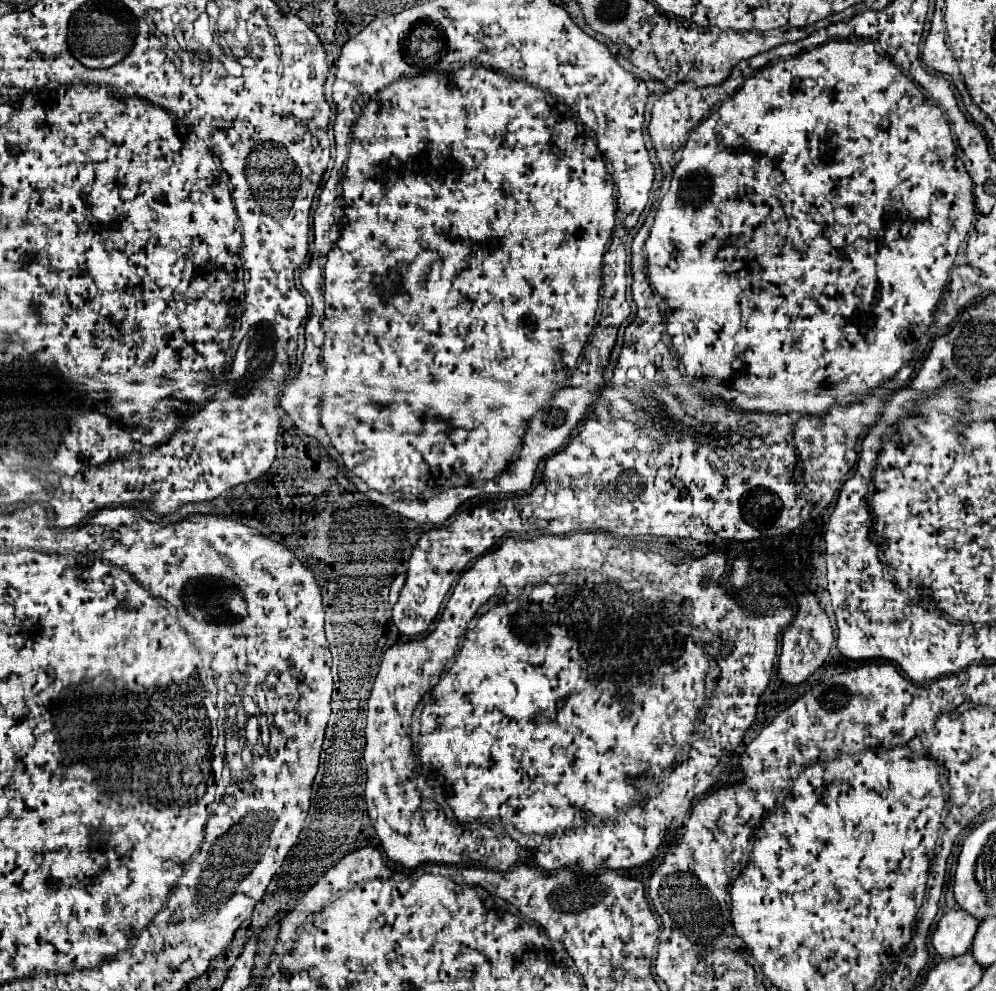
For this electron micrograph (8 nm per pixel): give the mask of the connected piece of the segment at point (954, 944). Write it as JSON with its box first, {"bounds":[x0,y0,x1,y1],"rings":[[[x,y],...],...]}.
{"bounds":[932,907,980,957],"rings":[[[954,907],[942,915],[932,935],[932,945],[942,957],[964,955],[972,947],[980,921],[968,911]]]}

